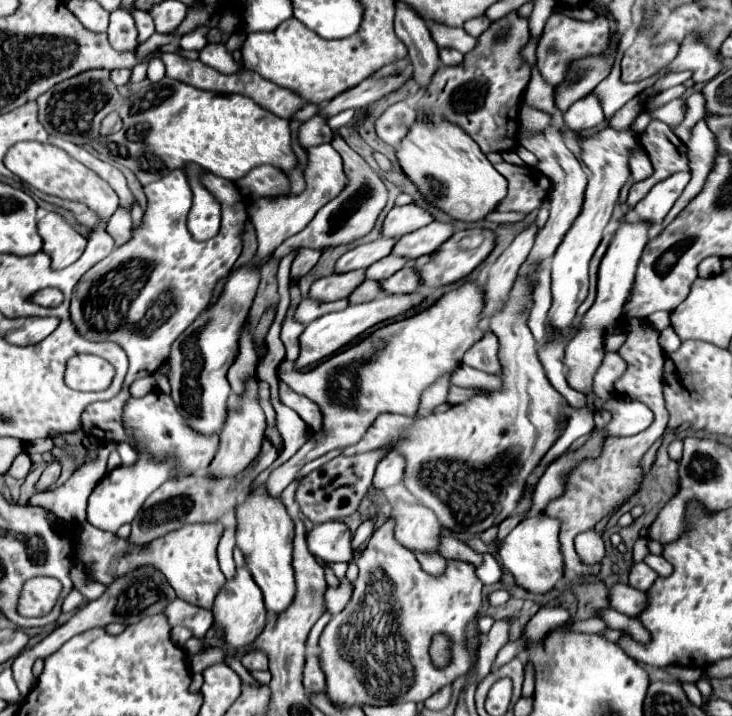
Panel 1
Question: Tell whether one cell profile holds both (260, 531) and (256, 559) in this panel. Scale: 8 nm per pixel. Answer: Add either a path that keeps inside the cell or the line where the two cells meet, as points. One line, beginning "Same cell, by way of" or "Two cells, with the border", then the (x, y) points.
Same cell, by way of (261, 545)

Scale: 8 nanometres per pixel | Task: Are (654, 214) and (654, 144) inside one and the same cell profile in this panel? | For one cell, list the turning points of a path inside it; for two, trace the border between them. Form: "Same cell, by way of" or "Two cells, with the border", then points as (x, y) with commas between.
Two cells, with the border (635, 207), (649, 194), (653, 186), (661, 182), (661, 180), (666, 180), (677, 172), (690, 172)

